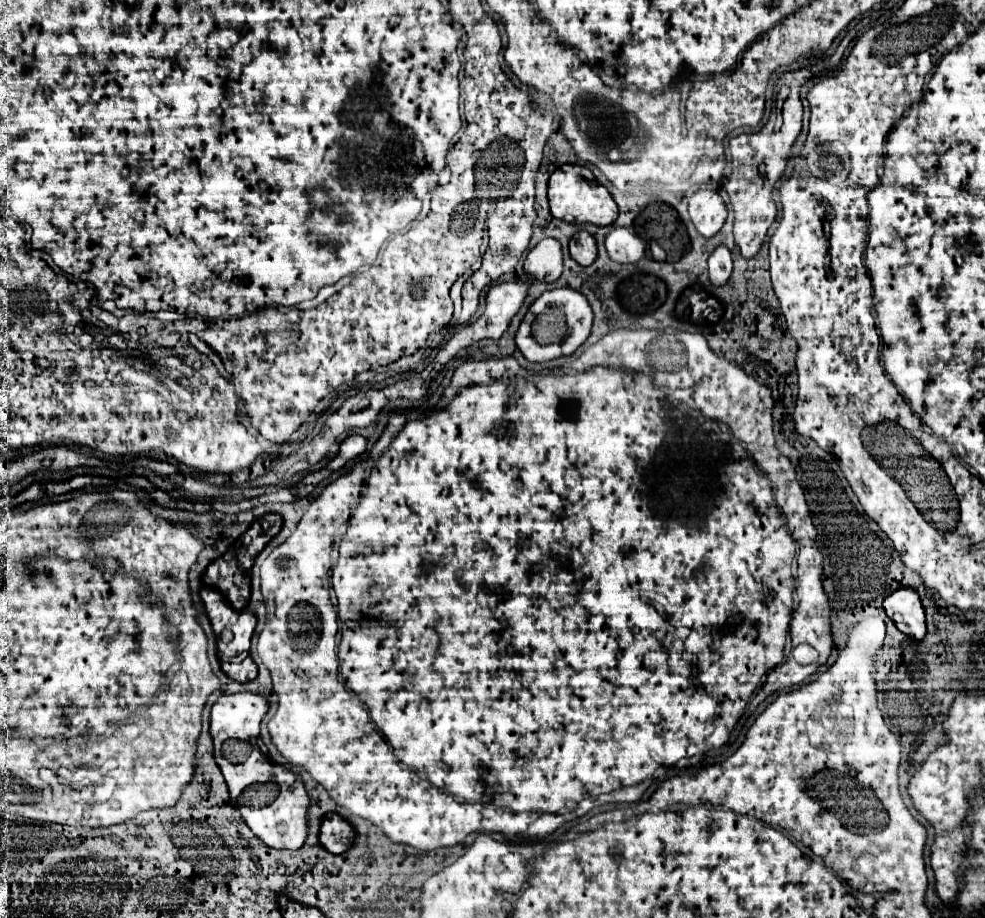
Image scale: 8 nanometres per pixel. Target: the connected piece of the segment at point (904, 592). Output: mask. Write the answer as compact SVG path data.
M912 587L896 589L884 599L882 607L894 625L910 639L922 639L926 635L924 607L920 603L920 595Z

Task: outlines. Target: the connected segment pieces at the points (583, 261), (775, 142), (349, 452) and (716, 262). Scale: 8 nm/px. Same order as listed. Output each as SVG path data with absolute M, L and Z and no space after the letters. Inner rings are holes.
M578 231L576 237L570 239L570 255L580 265L592 265L598 255L594 237L588 231Z
M788 87L788 93L786 93L784 103L782 103L782 125L774 127L772 133L764 129L764 131L758 131L758 133L746 133L746 135L738 135L738 137L730 139L732 175L730 175L728 183L726 183L726 191L728 191L732 207L734 207L734 239L736 239L736 245L740 249L742 257L746 257L746 259L750 259L750 257L754 257L758 253L758 249L764 243L766 231L774 223L774 217L776 217L776 205L772 201L772 189L764 189L764 173L770 173L770 187L774 187L774 183L784 173L784 167L786 167L784 157L788 155L792 143L796 141L796 137L798 137L798 133L802 129L802 103L800 103L800 97L796 97L796 95L798 95L798 87Z
M350 435L348 439L344 439L344 441L340 443L340 449L338 449L336 457L332 457L330 463L328 463L324 469L326 469L328 473L338 471L348 459L362 455L364 449L366 449L366 439L364 439L362 435Z
M720 245L712 251L708 259L708 271L710 271L710 281L714 285L724 285L732 273L732 255L728 247Z

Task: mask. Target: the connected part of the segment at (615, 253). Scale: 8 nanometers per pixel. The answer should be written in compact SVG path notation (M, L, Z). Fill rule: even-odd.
M614 227L606 235L606 249L616 263L636 263L646 255L646 243L626 227Z

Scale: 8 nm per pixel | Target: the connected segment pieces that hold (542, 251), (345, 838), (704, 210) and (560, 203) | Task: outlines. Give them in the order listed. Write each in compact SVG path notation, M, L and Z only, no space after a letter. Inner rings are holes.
M542 239L526 257L524 271L538 281L556 281L562 275L562 247L556 239Z
M330 813L328 817L324 817L322 829L320 829L320 843L330 853L342 855L352 847L354 837L356 837L354 827L346 819L342 819L338 813Z
M698 189L690 197L688 209L690 209L692 223L696 225L698 233L702 233L704 237L716 235L728 215L722 197L712 189Z
M562 165L558 167L548 181L548 201L550 211L556 219L564 219L568 223L594 223L594 225L612 225L618 217L618 207L604 185L596 181L588 167L580 165Z

